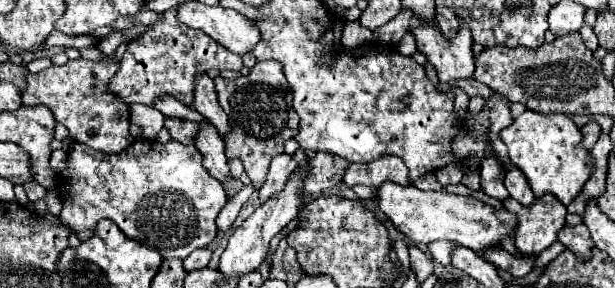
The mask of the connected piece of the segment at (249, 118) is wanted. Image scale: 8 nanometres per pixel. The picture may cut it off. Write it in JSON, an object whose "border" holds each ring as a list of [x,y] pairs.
{"border":[[[277,60],[259,62],[249,74],[239,76],[235,80],[215,78],[219,104],[221,108],[231,116],[231,134],[225,138],[225,154],[227,158],[239,158],[245,166],[247,176],[251,178],[256,191],[252,194],[247,203],[242,207],[232,227],[225,232],[220,245],[213,251],[208,267],[216,269],[219,265],[220,256],[225,250],[228,239],[235,228],[241,225],[260,206],[258,197],[259,188],[263,186],[267,176],[267,168],[271,158],[277,154],[283,154],[283,146],[289,138],[295,138],[299,132],[299,116],[293,110],[293,94],[289,90],[289,84],[283,74],[283,66],[277,64]]]}

